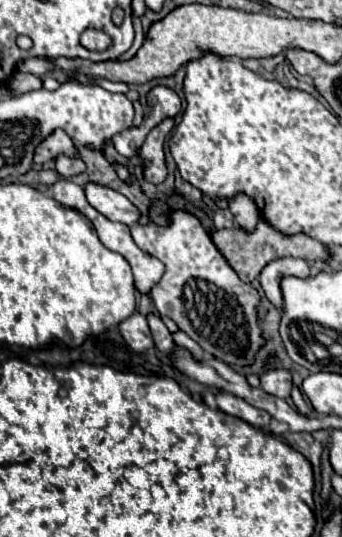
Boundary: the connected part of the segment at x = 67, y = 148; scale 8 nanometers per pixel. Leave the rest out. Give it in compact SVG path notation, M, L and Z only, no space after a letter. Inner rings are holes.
M52 131L52 135L48 135L48 139L44 139L44 143L40 143L40 147L36 147L34 163L42 165L42 163L58 157L60 153L76 157L74 143L72 143L72 139L64 131Z

